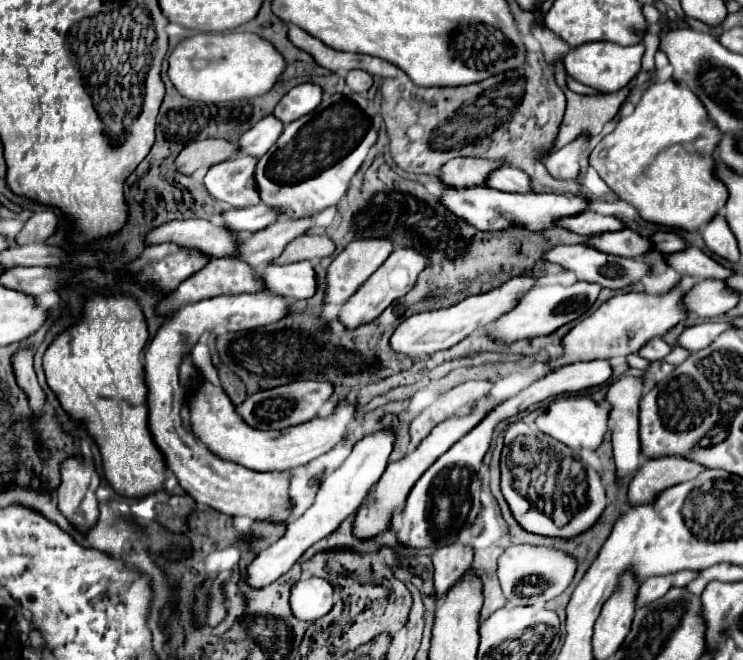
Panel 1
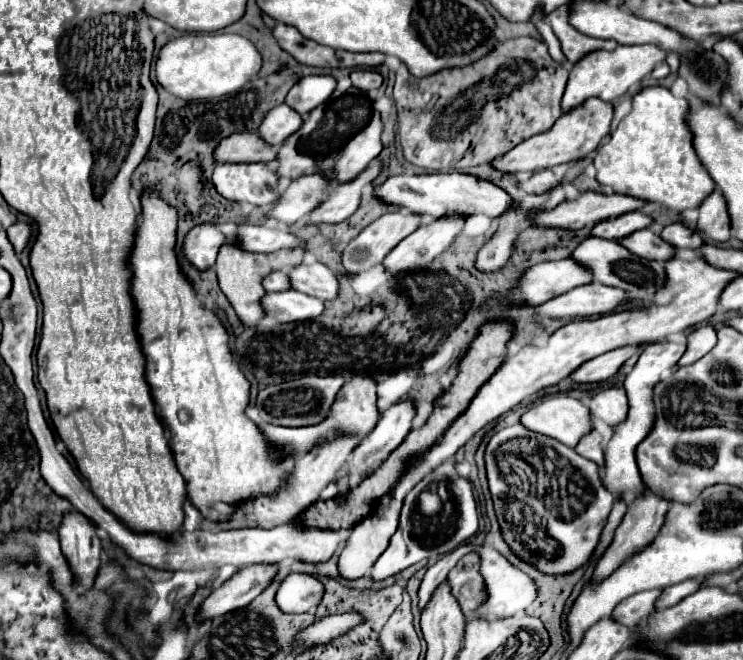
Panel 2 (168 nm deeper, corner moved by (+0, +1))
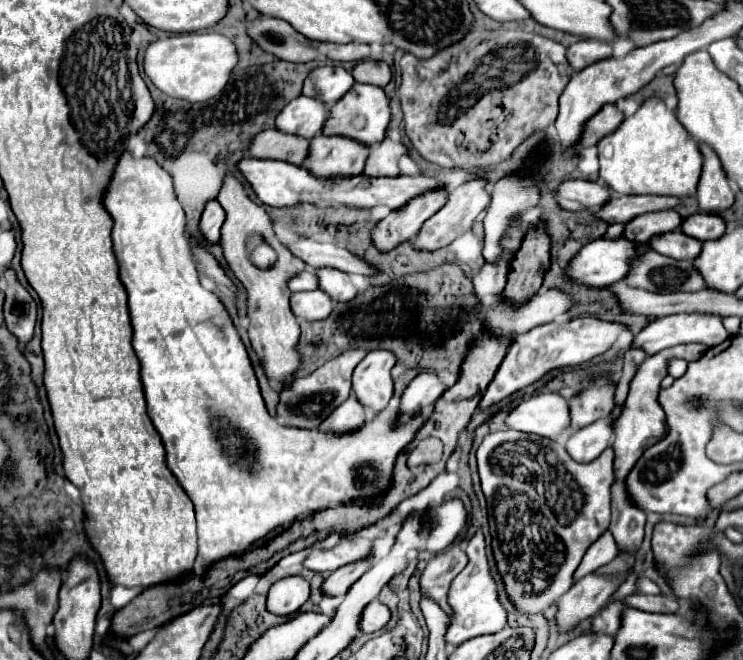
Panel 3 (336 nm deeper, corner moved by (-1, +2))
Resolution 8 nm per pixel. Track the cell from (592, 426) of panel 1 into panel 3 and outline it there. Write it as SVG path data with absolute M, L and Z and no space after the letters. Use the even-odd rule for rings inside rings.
M559 393L537 395L517 405L505 421L517 431L557 439L571 423L569 403Z

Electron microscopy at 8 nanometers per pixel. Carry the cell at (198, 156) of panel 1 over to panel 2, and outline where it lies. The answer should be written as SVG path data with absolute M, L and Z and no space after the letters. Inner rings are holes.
M252 132L232 134L218 144L214 158L218 162L272 162L276 148L270 144L268 150L268 144Z

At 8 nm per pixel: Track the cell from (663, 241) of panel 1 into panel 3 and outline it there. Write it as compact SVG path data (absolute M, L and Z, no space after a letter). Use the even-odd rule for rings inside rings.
M697 213L697 215L685 217L679 231L699 241L711 241L711 239L719 239L725 233L725 223L717 215Z

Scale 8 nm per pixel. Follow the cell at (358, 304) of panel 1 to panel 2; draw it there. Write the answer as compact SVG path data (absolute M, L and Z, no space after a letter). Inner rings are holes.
M446 214L426 226L416 228L384 258L384 268L402 272L424 266L424 262L432 262L454 242L464 222L466 218L460 214Z

